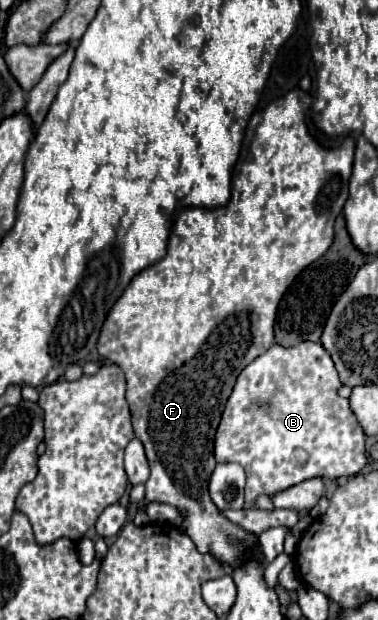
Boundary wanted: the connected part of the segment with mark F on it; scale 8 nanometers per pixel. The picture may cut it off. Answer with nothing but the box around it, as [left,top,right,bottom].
[97,90,355,566]

